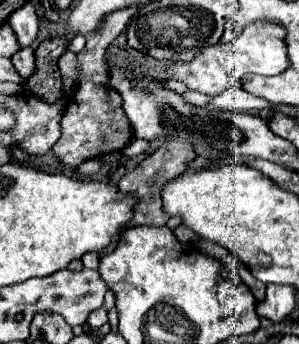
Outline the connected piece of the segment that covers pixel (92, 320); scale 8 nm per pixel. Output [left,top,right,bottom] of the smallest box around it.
[87,308,109,328]

